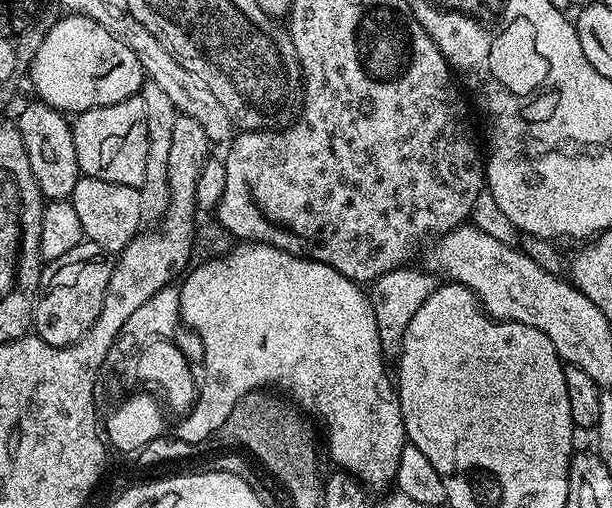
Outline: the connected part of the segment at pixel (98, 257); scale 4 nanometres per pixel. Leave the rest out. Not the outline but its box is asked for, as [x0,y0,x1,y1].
[34,241,114,347]

